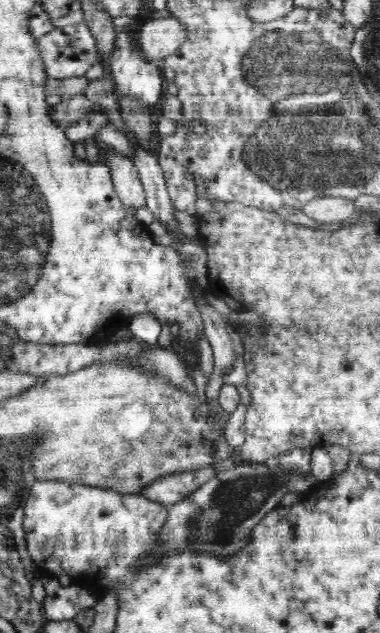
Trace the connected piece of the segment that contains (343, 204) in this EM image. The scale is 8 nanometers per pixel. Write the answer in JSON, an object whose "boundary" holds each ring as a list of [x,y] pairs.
{"boundary":[[[334,196],[317,197],[315,200],[310,200],[303,204],[302,210],[309,220],[315,220],[322,225],[344,223],[358,213],[354,201]]]}

